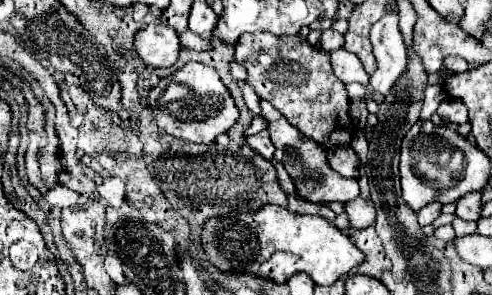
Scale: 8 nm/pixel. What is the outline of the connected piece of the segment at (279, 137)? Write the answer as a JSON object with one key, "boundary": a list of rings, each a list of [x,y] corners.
{"boundary":[[[260,100],[260,108],[262,108],[260,116],[266,120],[266,130],[270,134],[270,140],[276,146],[276,156],[274,158],[284,164],[286,172],[294,178],[298,194],[304,200],[310,200],[310,202],[342,202],[342,204],[346,204],[346,202],[354,200],[360,194],[360,188],[358,188],[356,180],[344,178],[344,176],[340,176],[338,172],[334,172],[328,166],[324,148],[318,148],[318,144],[314,144],[310,138],[302,136],[302,132],[298,132],[280,112],[276,112],[276,108],[270,102]]]}

